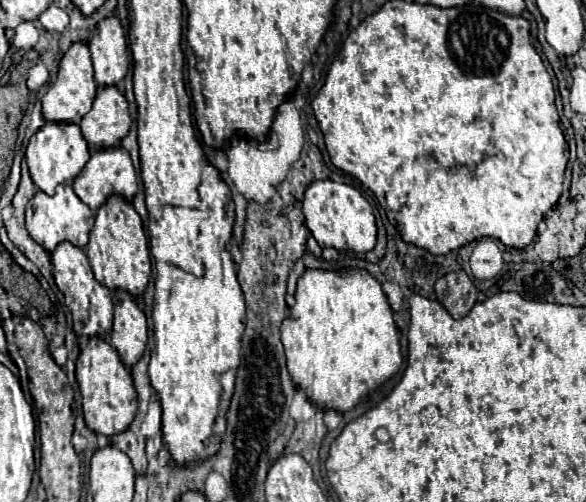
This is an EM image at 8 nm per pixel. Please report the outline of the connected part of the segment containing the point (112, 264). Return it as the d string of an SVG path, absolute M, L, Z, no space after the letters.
M110 196L106 204L96 212L96 222L90 232L86 254L94 270L94 276L102 286L110 290L122 288L134 298L140 298L140 294L146 290L146 284L150 280L148 240L140 216L136 214L134 206L130 206L130 202L126 202L124 198Z

